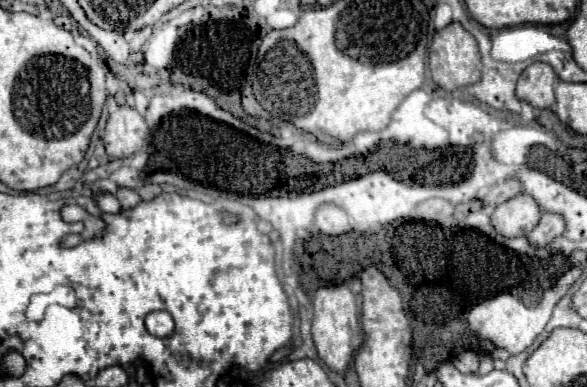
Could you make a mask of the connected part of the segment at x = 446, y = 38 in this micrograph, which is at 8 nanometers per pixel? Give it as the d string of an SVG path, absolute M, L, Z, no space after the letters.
M452 22L434 34L428 66L432 72L434 84L440 86L442 90L448 90L448 92L476 84L476 82L480 82L480 76L482 76L482 62L480 62L480 54L478 54L478 44L476 44L474 36L468 34L458 22Z

